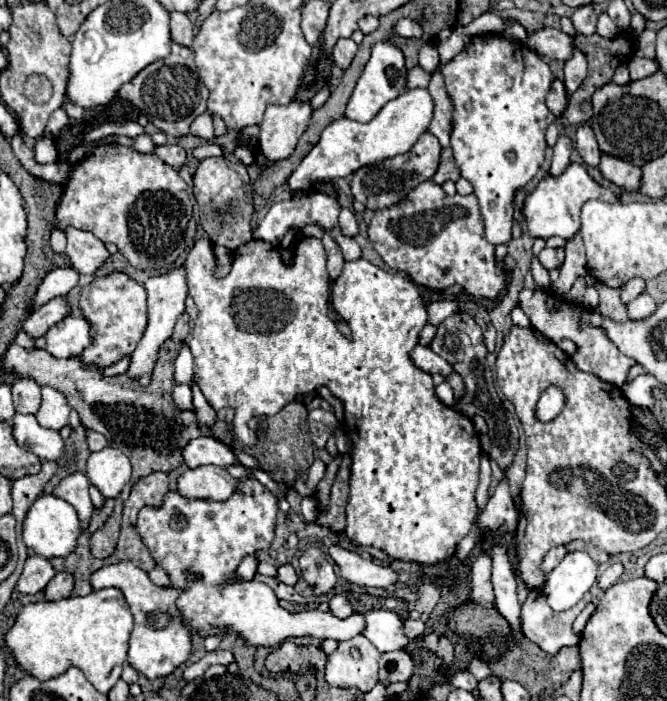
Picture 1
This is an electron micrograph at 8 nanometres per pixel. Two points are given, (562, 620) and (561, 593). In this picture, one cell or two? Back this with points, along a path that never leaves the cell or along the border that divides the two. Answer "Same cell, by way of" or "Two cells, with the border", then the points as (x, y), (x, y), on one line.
Two cells, with the border (541, 589), (550, 608), (554, 612), (563, 612), (573, 608), (582, 599), (584, 594), (589, 593)

